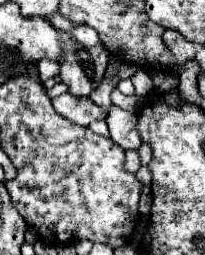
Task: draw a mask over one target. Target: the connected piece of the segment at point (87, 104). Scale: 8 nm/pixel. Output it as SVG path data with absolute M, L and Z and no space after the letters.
M64 93L64 95L56 97L56 99L52 99L52 103L54 103L54 109L62 117L70 119L76 125L84 125L86 127L92 121L106 117L104 111L98 105L94 105L90 99L86 99L86 97L78 99L78 97L72 97L70 93Z

